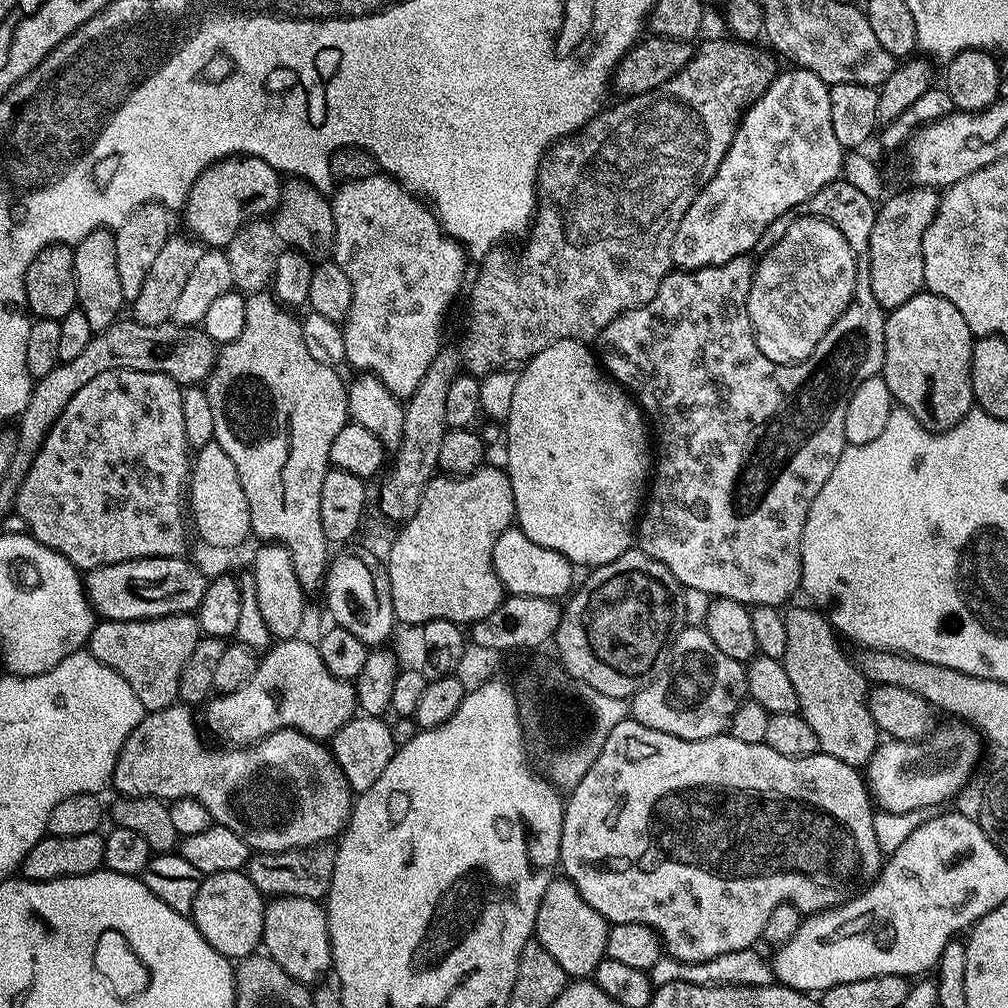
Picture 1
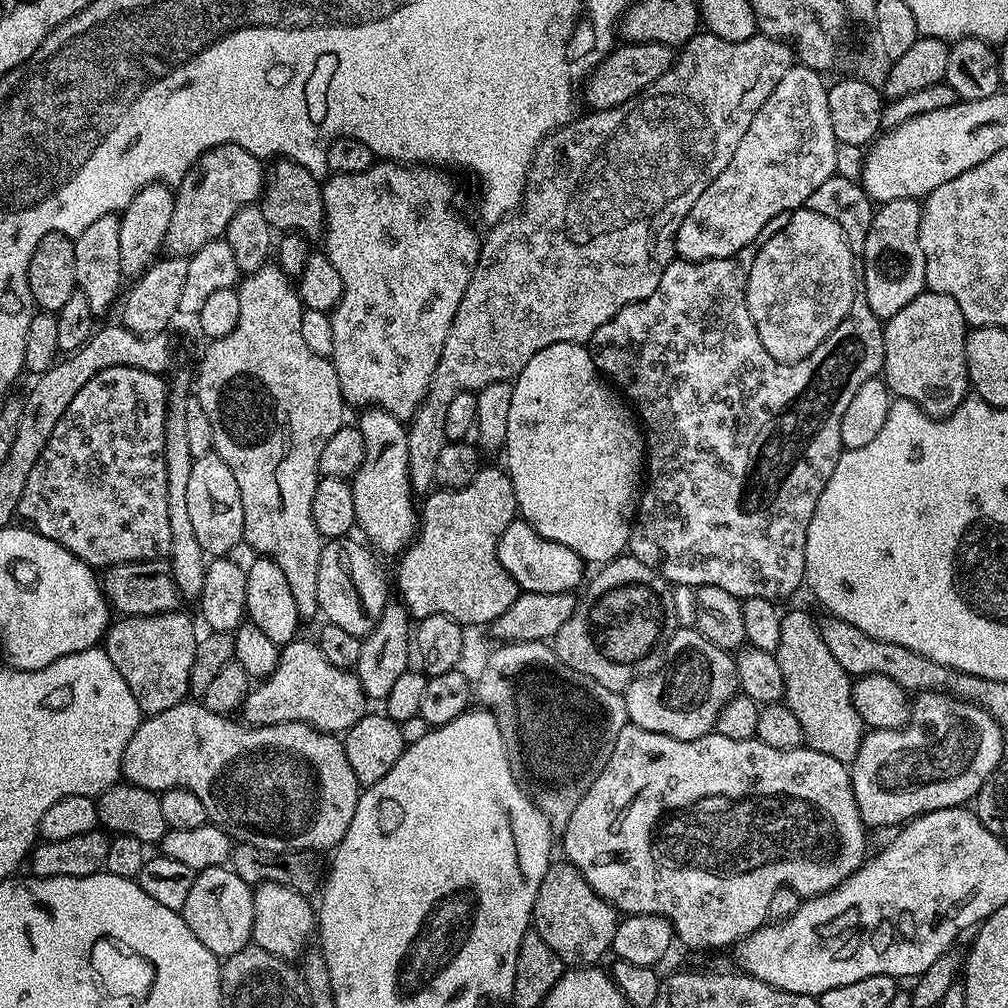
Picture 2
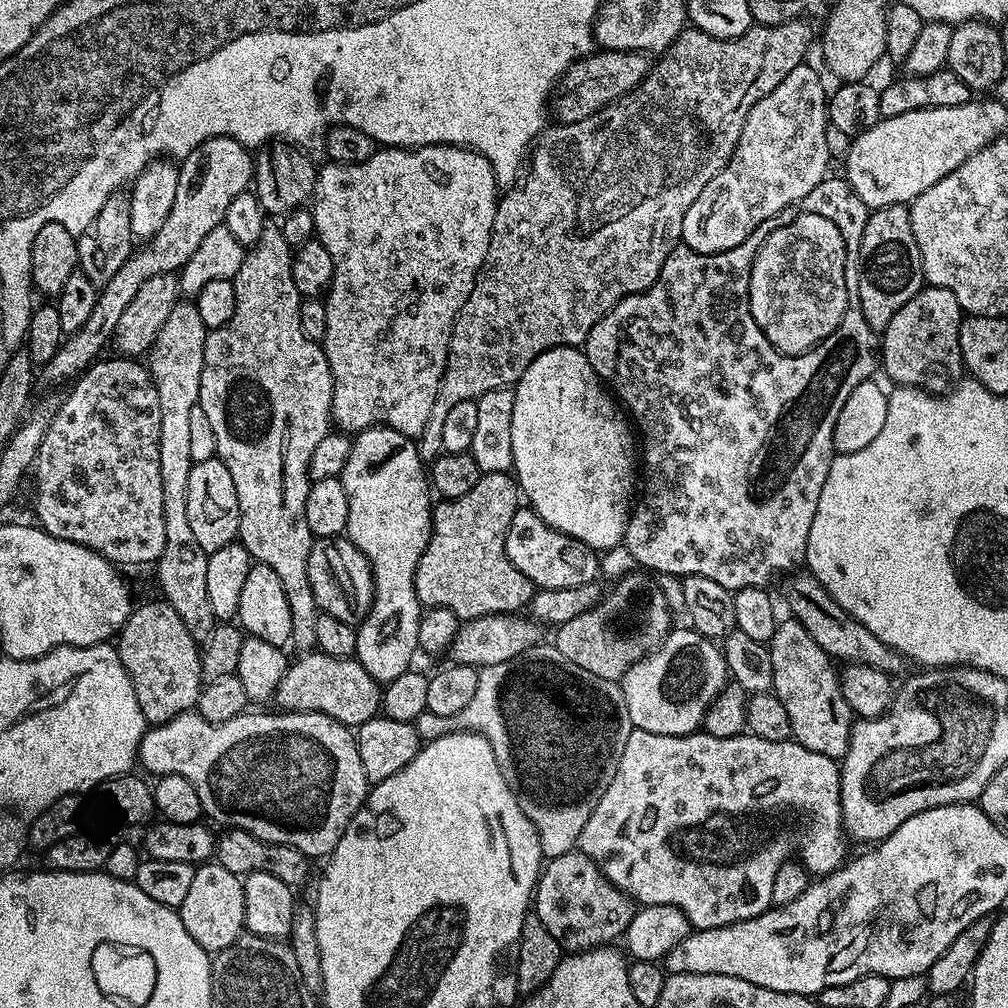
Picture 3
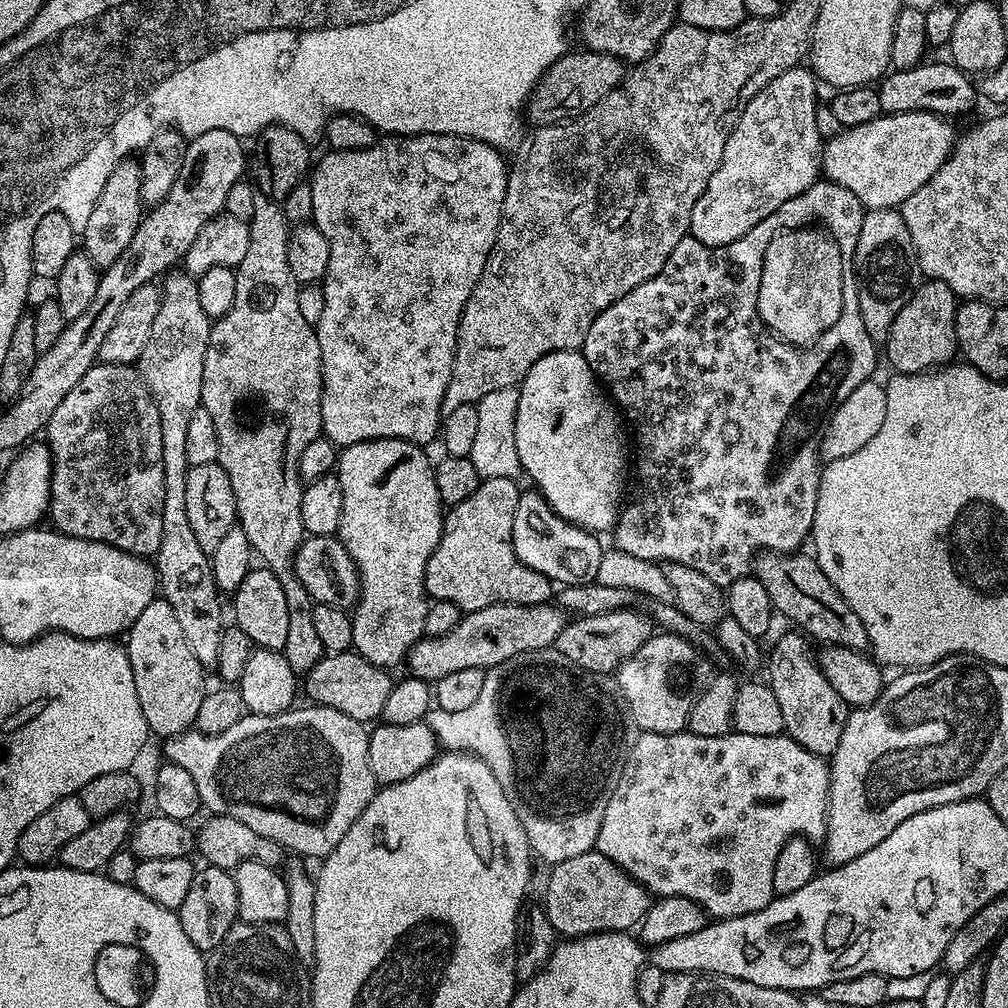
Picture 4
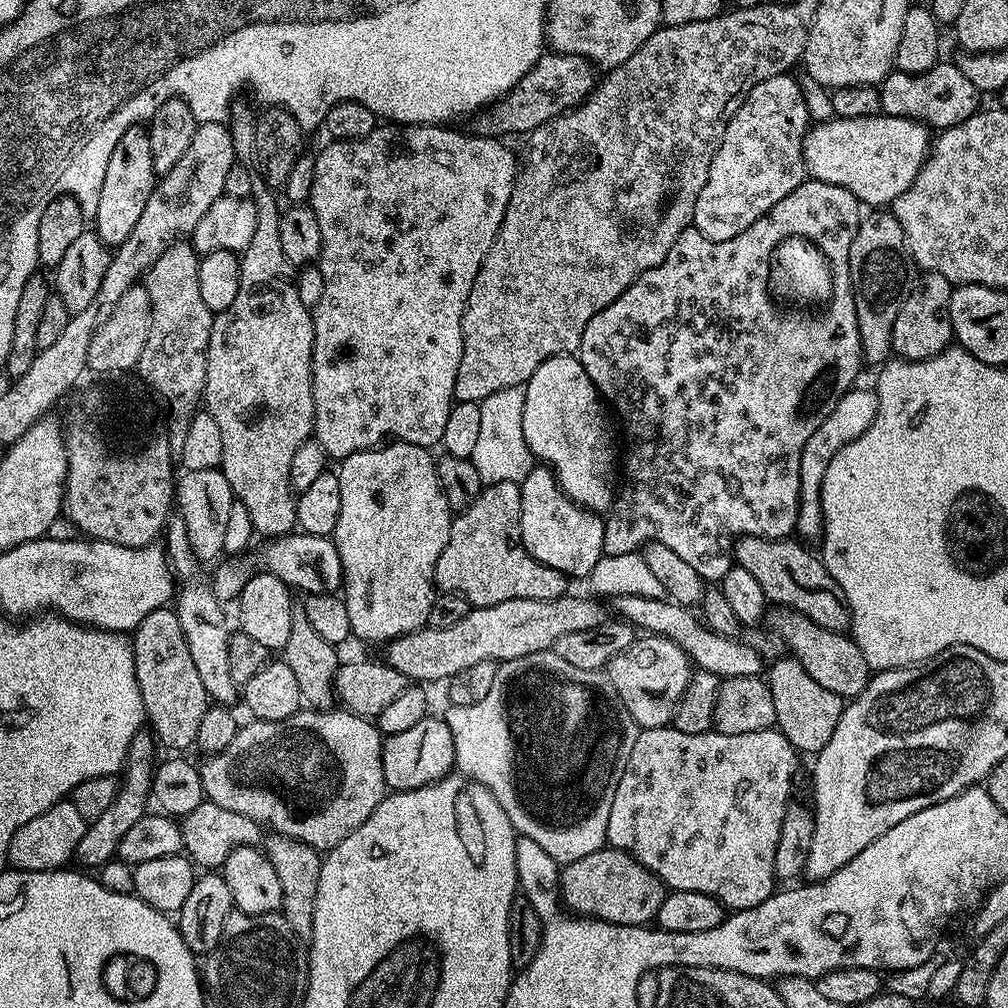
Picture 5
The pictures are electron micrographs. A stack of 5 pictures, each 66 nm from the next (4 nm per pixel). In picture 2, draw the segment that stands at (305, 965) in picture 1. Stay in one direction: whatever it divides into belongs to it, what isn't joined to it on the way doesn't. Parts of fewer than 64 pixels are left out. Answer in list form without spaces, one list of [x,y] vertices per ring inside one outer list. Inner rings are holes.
[[[266,882],[265,884],[257,884],[254,888],[254,930],[252,931],[252,944],[255,947],[261,948],[262,950],[270,950],[270,954],[274,954],[278,958],[282,958],[283,960],[287,960],[289,962],[296,962],[301,959],[309,951],[310,945],[308,943],[313,943],[314,933],[318,928],[318,912],[314,907],[313,901],[312,904],[307,895],[305,893],[299,892],[298,890],[290,890],[290,886],[278,886],[278,882]]]

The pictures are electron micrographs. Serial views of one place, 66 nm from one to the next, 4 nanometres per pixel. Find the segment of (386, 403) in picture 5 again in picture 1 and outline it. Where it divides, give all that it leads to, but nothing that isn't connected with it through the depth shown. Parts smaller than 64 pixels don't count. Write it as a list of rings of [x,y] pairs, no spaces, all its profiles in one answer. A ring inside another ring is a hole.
[[[377,174],[361,180],[349,180],[341,183],[331,193],[330,199],[334,214],[334,246],[332,247],[331,259],[335,260],[338,266],[342,266],[346,278],[350,278],[350,286],[352,287],[350,310],[348,316],[342,321],[344,341],[346,342],[344,359],[349,365],[352,363],[354,367],[360,368],[356,370],[361,373],[377,376],[386,386],[386,390],[390,390],[392,396],[397,398],[412,396],[414,390],[418,390],[418,382],[422,382],[422,378],[426,378],[426,370],[430,370],[430,362],[434,362],[434,358],[442,351],[440,331],[444,328],[444,315],[447,314],[452,299],[459,294],[460,287],[464,284],[464,271],[467,270],[468,263],[470,263],[469,257],[466,255],[464,247],[453,236],[446,235],[444,227],[437,220],[436,213],[432,211],[431,207],[421,197],[413,196],[411,192],[407,192],[393,176]]]

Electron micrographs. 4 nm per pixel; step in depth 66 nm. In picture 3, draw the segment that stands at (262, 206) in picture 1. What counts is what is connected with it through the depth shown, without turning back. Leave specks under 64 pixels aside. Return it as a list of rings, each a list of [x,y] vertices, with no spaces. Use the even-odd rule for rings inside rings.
[[[215,136],[183,157],[179,170],[174,206],[170,206],[170,214],[158,234],[135,249],[118,273],[101,285],[93,313],[87,318],[86,325],[73,336],[67,337],[60,345],[59,352],[41,367],[40,376],[43,381],[45,379],[50,384],[60,384],[77,379],[101,355],[100,350],[106,340],[109,341],[115,335],[122,313],[134,299],[140,286],[156,275],[179,273],[184,264],[190,262],[190,254],[194,254],[194,250],[202,246],[202,238],[206,238],[210,230],[223,224],[226,210],[230,210],[230,202],[234,202],[238,194],[249,191],[251,184],[248,183],[252,180],[252,172],[254,173],[254,156],[234,137]]]

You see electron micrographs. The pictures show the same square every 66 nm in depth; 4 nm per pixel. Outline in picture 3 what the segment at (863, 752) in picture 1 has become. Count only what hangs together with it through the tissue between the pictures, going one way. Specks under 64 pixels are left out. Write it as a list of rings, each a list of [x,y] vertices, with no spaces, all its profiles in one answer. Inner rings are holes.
[[[795,618],[787,619],[777,623],[774,638],[766,645],[770,666],[774,666],[772,691],[790,717],[791,739],[814,754],[826,754],[826,758],[839,762],[848,753],[854,723],[854,713],[842,694],[840,672],[826,650],[810,638],[806,626]]]

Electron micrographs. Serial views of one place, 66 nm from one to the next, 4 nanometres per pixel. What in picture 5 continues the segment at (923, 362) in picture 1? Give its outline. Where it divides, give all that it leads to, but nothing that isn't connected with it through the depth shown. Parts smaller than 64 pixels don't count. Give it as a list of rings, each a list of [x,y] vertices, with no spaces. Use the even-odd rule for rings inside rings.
[[[924,272],[910,290],[898,318],[894,318],[892,331],[892,351],[902,360],[925,360],[936,356],[953,343],[950,322],[950,294],[952,283],[937,272]]]

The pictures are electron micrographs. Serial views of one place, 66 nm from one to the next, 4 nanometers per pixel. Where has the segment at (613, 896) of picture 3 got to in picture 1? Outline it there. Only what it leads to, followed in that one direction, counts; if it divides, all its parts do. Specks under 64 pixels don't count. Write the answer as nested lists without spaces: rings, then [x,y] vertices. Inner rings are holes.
[[[553,878],[550,886],[546,886],[546,894],[542,894],[538,914],[536,915],[536,931],[534,939],[562,966],[569,978],[588,978],[595,973],[598,962],[606,959],[606,938],[609,923],[582,894],[566,878]]]

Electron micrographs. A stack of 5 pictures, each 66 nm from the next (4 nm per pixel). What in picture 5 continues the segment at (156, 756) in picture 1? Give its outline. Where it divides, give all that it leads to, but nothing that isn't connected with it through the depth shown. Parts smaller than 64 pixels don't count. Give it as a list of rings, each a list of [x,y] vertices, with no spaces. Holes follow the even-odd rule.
[[[301,710],[295,712],[290,718],[282,718],[278,722],[253,719],[252,724],[246,725],[245,728],[244,725],[237,727],[230,746],[226,746],[226,750],[221,752],[211,753],[205,759],[208,761],[199,765],[205,797],[213,804],[226,806],[226,810],[234,810],[234,814],[242,814],[245,818],[255,820],[261,829],[267,830],[269,833],[288,836],[291,840],[302,842],[321,854],[327,854],[331,848],[338,846],[338,842],[342,842],[342,838],[346,838],[351,832],[358,830],[358,826],[362,826],[362,822],[366,822],[366,818],[370,818],[370,814],[374,814],[374,810],[383,802],[386,795],[386,785],[382,774],[382,733],[377,730],[375,723],[369,717],[355,716],[354,713],[347,710],[336,711]]]

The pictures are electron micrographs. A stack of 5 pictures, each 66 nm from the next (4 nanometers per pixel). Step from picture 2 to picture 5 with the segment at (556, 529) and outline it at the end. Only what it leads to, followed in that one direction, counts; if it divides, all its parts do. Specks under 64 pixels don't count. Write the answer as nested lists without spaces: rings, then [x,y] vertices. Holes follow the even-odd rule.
[[[575,355],[555,356],[542,362],[542,366],[534,370],[523,389],[522,434],[526,434],[528,449],[533,457],[556,473],[561,490],[574,503],[579,504],[581,508],[587,508],[590,512],[607,513],[618,495],[618,452],[616,456],[616,436],[612,433],[611,422],[608,421],[609,409],[594,382],[590,382],[590,374],[586,374]]]

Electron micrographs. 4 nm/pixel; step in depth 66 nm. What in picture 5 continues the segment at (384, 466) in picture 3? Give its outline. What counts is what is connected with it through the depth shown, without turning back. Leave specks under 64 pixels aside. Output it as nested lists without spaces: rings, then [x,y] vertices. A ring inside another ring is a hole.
[[[388,442],[355,452],[339,461],[342,510],[338,510],[338,526],[334,526],[331,540],[341,558],[342,599],[350,618],[352,636],[368,644],[384,646],[394,638],[425,627],[430,618],[432,601],[438,595],[438,554],[442,554],[446,542],[450,542],[454,513],[442,494],[436,460],[432,455],[429,449],[413,444]]]

